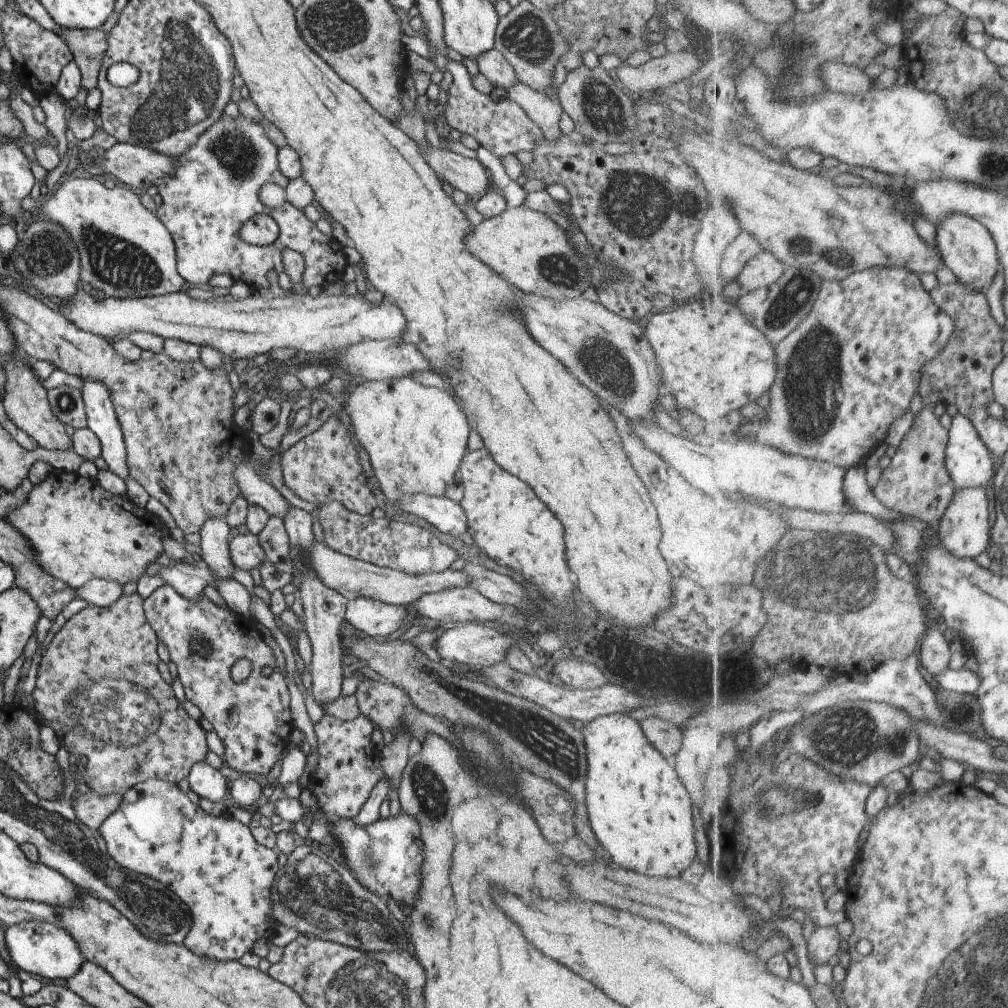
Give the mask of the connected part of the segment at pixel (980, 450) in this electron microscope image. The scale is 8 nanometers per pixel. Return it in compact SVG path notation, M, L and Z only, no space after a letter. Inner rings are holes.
M962 413L956 414L951 422L946 448L946 465L957 489L974 489L975 487L984 487L991 482L995 476L995 470L998 462L990 451L990 447L983 442L978 433L974 422Z

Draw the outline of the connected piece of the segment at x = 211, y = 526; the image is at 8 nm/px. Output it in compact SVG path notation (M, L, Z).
M217 517L209 518L202 524L197 533L200 536L197 557L220 581L232 579L231 574L233 574L236 566L232 563L228 551L229 526L225 520Z

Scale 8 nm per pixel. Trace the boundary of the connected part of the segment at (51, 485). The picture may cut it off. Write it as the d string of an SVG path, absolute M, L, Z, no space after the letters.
M53 470L39 484L33 485L31 492L27 495L27 500L18 509L11 511L3 520L9 522L9 524L11 524L16 531L19 531L22 537L30 544L32 553L36 561L40 564L40 567L47 574L63 581L72 589L82 587L85 583L89 583L93 579L105 579L106 581L116 582L121 586L126 582L136 583L140 576L151 573L152 568L158 565L156 560L159 558L160 554L164 553L162 539L165 536L169 536L168 529L161 525L157 517L154 517L145 509L137 508L125 494L113 495L109 491L105 491L96 479L90 480L89 478L81 477L77 472L67 473L59 470Z

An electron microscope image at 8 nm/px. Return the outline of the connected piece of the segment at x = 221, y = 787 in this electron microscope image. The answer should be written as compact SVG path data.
M195 763L188 772L189 788L200 798L212 803L227 803L223 800L230 785L231 775L226 771L213 769L206 763Z

